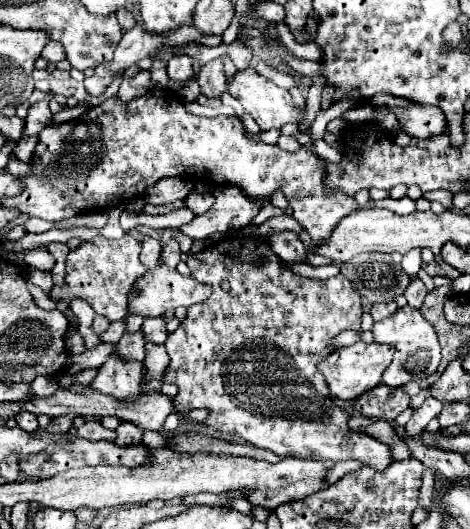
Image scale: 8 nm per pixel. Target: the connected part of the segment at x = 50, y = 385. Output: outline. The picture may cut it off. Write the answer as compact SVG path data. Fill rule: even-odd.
M39 375L33 380L33 384L31 384L31 392L35 396L53 396L57 390L59 390L57 380L49 378L49 376Z

